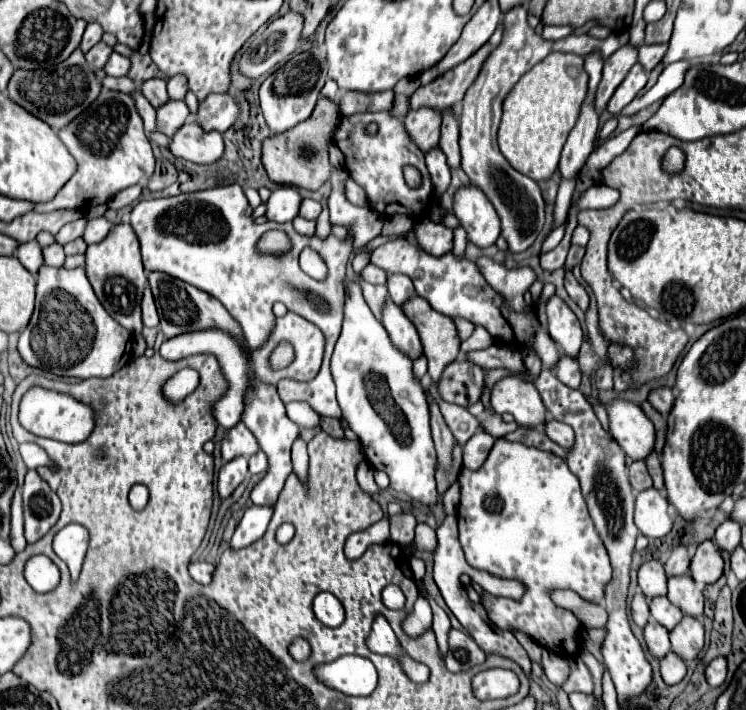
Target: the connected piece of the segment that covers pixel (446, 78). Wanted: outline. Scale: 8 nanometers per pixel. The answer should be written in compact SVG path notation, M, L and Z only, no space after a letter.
M499 26L495 30L495 34L487 40L487 44L483 44L475 56L469 56L463 64L457 64L455 68L451 68L449 72L445 72L443 76L439 76L437 80L433 80L431 84L419 86L411 96L409 96L409 106L411 108L421 108L421 106L431 106L431 108L451 108L455 104L459 104L465 96L465 90L473 84L473 80L477 78L485 58L489 56L491 48L495 48L495 44L501 42L501 34L503 28Z

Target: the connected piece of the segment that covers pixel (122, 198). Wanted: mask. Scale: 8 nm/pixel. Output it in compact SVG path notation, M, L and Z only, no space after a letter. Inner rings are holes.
M131 186L131 188L119 192L113 200L109 200L109 208L115 208L115 210L125 208L125 206L133 204L139 198L139 194L141 194L141 186Z

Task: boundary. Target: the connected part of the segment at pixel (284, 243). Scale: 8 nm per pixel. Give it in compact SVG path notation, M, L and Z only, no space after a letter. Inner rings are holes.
M271 230L265 232L265 236L261 236L257 250L261 254L273 254L273 256L285 256L291 250L291 240L285 232L279 230Z

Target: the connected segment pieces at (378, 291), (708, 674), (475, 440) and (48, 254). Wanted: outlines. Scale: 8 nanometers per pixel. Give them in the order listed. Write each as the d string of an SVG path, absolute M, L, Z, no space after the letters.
M361 280L361 288L363 288L363 296L367 306L371 308L371 312L375 314L377 320L381 320L381 312L383 312L383 304L387 300L387 288L379 288L379 286L371 286L365 280Z
M715 658L709 662L707 670L705 670L705 678L707 678L707 684L711 688L717 688L725 682L727 678L727 660L725 658Z
M483 430L475 432L469 438L469 442L463 446L463 466L469 470L479 468L483 464L483 460L487 458L489 450L493 448L493 442L495 442L495 438L489 436L487 432L483 432Z
M51 244L51 246L45 246L43 248L43 262L47 266L63 266L63 260L65 260L65 254L63 254L63 246L61 244Z

